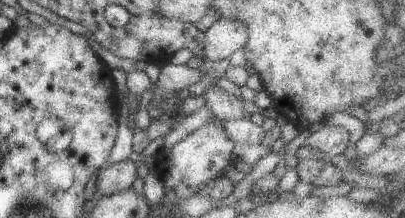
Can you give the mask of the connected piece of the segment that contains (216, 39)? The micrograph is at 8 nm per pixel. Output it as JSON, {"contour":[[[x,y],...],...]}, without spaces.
{"contour":[[[218,19],[207,32],[203,48],[204,59],[219,61],[230,59],[232,54],[246,44],[249,30],[246,24],[232,19]]]}

